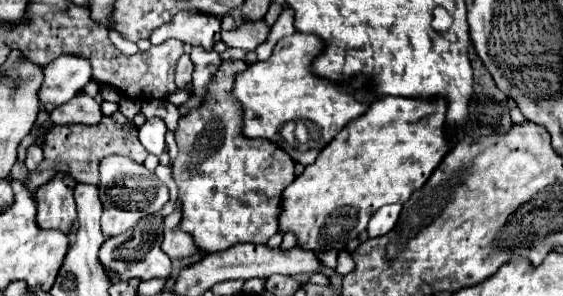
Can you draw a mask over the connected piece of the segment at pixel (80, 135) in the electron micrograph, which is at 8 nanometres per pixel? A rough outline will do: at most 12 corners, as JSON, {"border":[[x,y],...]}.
{"border":[[121,112],[95,126],[55,126],[45,136],[35,192],[59,172],[99,184],[111,154],[149,156]]}

